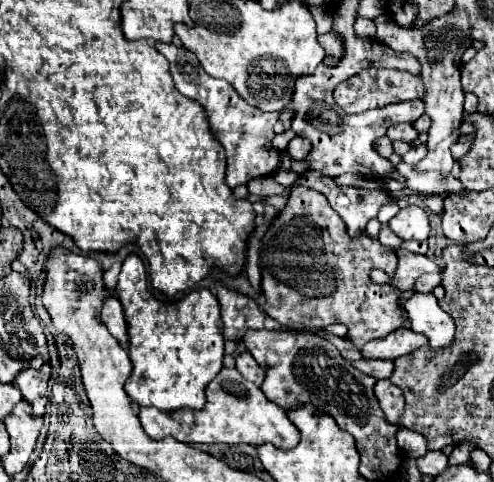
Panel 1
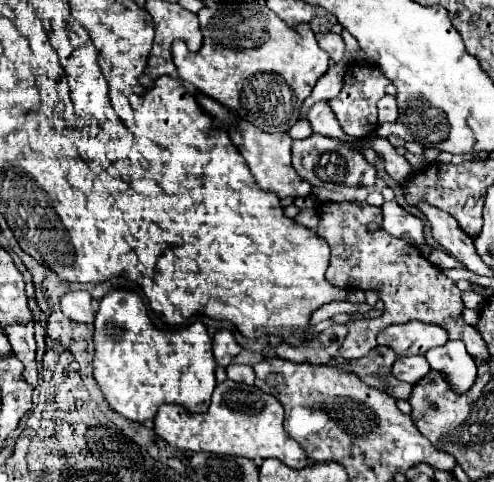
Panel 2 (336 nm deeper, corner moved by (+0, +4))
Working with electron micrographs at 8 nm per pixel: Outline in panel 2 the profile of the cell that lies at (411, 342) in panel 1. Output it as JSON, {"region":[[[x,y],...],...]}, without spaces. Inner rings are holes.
{"region":[[[424,322],[394,324],[378,334],[378,344],[390,346],[398,356],[426,354],[426,350],[434,346],[442,346],[446,342],[448,342],[448,334],[444,332],[444,328]]]}

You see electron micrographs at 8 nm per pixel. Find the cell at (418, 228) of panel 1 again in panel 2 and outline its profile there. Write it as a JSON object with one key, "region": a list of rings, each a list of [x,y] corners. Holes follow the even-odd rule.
{"region":[[[384,202],[382,204],[382,216],[384,216],[384,230],[396,238],[406,240],[412,246],[422,246],[424,244],[424,234],[422,234],[422,220],[408,214],[398,202]]]}

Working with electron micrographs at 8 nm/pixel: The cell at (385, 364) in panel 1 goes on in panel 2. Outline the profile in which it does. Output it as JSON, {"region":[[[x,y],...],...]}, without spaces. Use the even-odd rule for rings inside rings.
{"region":[[[412,356],[412,358],[398,358],[394,368],[392,368],[394,376],[398,380],[416,384],[424,374],[430,372],[430,364],[426,362],[424,356]]]}

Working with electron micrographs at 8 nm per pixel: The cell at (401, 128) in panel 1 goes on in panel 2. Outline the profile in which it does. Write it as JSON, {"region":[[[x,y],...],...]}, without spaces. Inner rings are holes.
{"region":[[[384,96],[378,102],[378,122],[394,122],[398,118],[398,106],[394,96]]]}

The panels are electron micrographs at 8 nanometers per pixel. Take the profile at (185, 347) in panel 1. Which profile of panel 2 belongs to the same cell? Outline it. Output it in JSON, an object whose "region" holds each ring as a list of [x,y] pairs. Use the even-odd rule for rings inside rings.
{"region":[[[112,290],[108,292],[96,314],[94,322],[94,378],[110,404],[110,408],[132,422],[148,422],[154,420],[158,408],[162,404],[178,404],[184,406],[191,413],[204,413],[210,405],[210,396],[216,386],[214,370],[216,362],[212,356],[212,340],[202,322],[194,322],[180,330],[158,330],[142,298],[132,290]]]}

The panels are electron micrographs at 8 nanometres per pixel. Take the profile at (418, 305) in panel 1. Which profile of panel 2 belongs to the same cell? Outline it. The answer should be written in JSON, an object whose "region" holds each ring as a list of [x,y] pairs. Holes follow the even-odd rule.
{"region":[[[446,342],[440,348],[432,348],[426,352],[426,360],[434,370],[448,376],[454,392],[468,392],[468,388],[472,388],[476,380],[476,364],[466,352],[464,342]]]}

